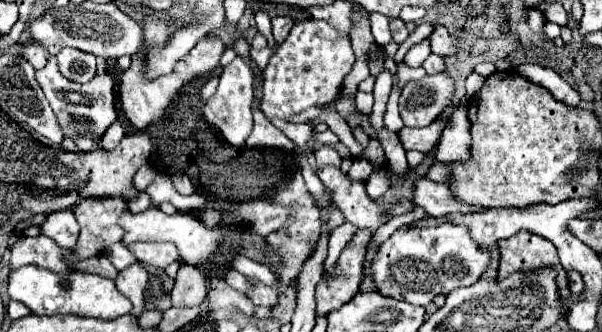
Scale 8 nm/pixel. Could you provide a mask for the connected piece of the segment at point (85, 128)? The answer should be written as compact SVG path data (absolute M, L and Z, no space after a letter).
M48 57L44 69L36 71L36 79L64 131L66 139L72 139L78 151L94 151L100 147L100 135L116 121L116 97L114 97L114 81L110 75L96 75L90 83L78 85L64 79L58 71L56 57Z

